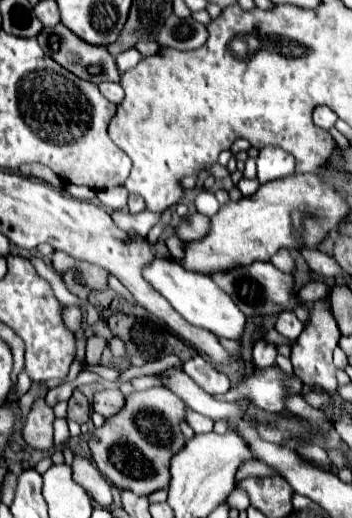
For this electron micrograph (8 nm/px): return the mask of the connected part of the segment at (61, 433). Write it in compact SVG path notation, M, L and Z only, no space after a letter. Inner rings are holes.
M57 419L55 421L55 447L63 447L69 439L69 429L67 429L67 421L65 419Z

